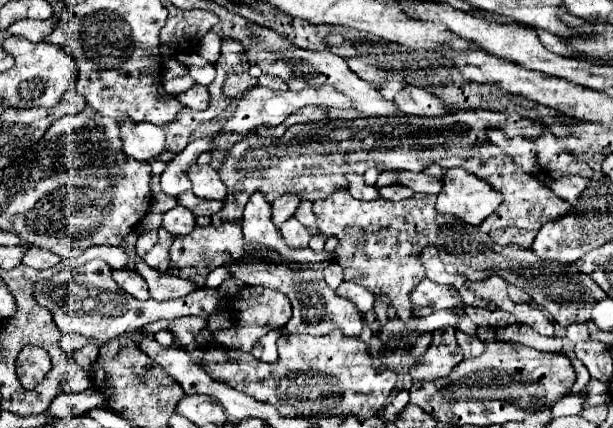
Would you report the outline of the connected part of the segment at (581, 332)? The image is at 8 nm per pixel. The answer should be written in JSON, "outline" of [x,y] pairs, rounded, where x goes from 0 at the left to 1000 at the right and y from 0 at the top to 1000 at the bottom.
{"outline":[[[931,757],[925,766],[925,790],[931,799],[948,799],[948,794],[961,794],[961,771],[954,757]]]}

